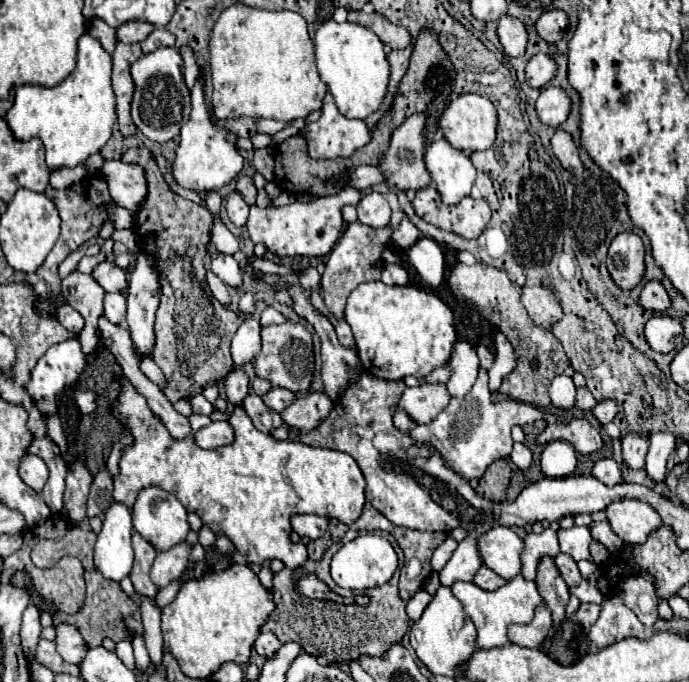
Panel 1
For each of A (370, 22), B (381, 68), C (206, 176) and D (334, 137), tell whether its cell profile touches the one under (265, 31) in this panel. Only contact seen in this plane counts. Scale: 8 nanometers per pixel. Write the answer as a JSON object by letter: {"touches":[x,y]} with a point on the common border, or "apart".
{"A":"apart","B":{"touches":[317,66]},"C":{"touches":[210,113]},"D":{"touches":[322,101]}}

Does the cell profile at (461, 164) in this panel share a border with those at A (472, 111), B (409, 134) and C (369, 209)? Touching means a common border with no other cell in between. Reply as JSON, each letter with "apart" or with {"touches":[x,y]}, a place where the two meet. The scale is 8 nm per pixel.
{"A":{"touches":[453,146]},"B":{"touches":[425,166]},"C":"apart"}

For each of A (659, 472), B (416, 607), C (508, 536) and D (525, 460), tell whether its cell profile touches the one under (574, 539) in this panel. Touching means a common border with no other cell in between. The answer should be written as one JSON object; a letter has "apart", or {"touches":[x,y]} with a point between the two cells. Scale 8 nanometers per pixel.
{"A":"apart","B":"apart","C":"apart","D":"apart"}

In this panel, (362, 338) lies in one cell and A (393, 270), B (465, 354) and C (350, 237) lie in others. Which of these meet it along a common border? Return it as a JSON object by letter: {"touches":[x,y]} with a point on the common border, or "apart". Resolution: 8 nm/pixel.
{"A":{"touches":[394,284]},"B":{"touches":[452,351]},"C":{"touches":[351,292]}}

